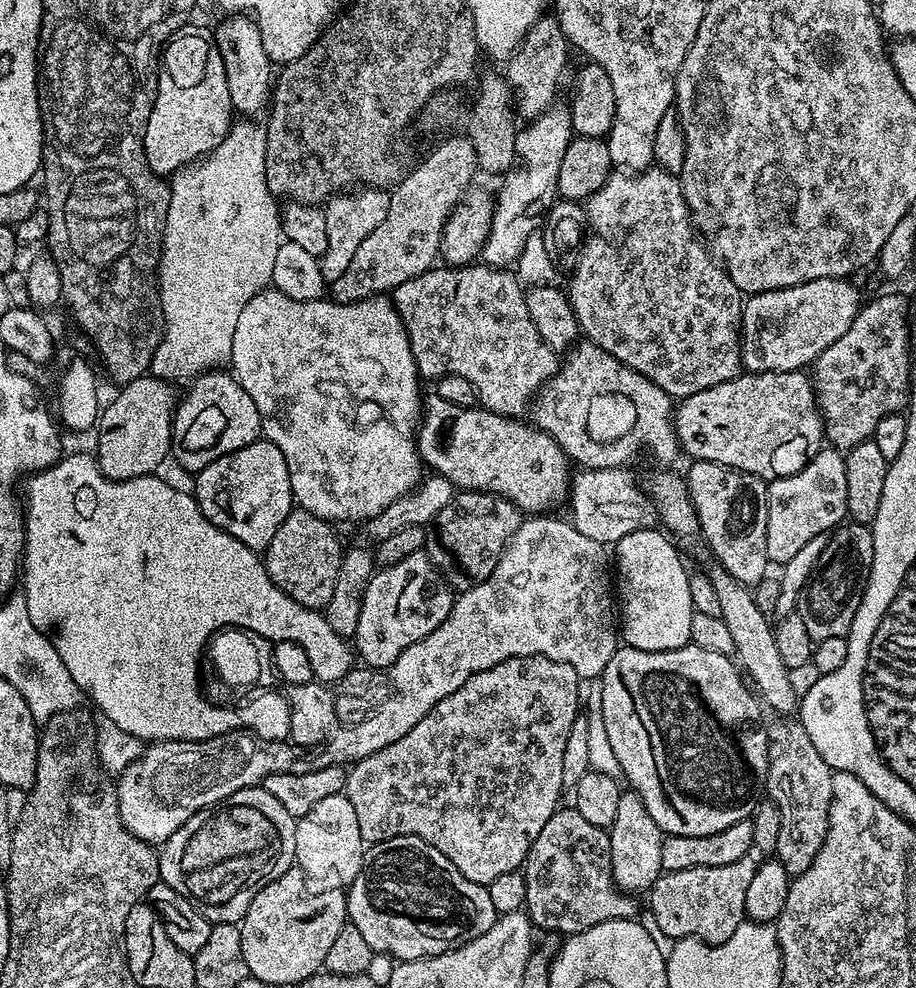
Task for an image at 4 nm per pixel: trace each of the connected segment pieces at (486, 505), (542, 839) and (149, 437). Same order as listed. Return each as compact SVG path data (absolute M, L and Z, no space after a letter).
M479 490L457 491L449 504L442 506L440 513L433 518L426 536L426 551L436 571L453 589L472 588L494 574L494 566L498 566L521 519L518 505L505 496Z
M575 806L557 807L556 812L542 826L542 834L534 838L530 850L526 854L522 871L526 878L526 902L524 908L537 929L545 928L548 934L571 934L590 930L590 926L598 926L607 920L631 920L637 915L636 904L631 895L621 892L612 878L610 866L610 838L607 831L587 818L578 814Z
M145 374L140 376L137 380L131 380L128 384L123 385L123 387L119 389L120 393L118 393L109 404L107 401L107 403L103 405L102 411L98 417L98 428L99 431L102 430L104 433L101 434L100 441L96 444L94 455L96 457L96 465L100 467L101 474L106 478L110 478L111 480L129 480L130 478L138 478L139 476L150 476L157 471L156 467L158 467L164 459L169 459L172 451L172 417L176 414L176 405L178 403L178 392L176 396L176 392L172 388L175 387L173 387L169 381L161 380L158 376Z

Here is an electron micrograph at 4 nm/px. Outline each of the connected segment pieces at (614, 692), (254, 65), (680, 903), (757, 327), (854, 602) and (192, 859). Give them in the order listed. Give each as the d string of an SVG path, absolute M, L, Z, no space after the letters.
M691 642L682 648L668 649L665 652L647 652L620 646L610 658L610 662L606 662L606 670L603 676L599 677L599 684L600 720L604 723L608 748L612 751L617 766L624 771L625 778L632 783L629 784L631 791L640 795L646 810L650 810L650 818L654 818L661 832L669 836L718 834L718 830L726 830L726 826L734 826L734 822L742 822L751 817L753 810L760 805L768 783L768 729L766 719L764 720L765 709L732 656L713 654L711 650L702 650Z
M228 14L214 31L214 39L226 66L226 86L230 86L230 102L241 117L256 118L269 107L274 87L274 65L262 46L262 34L255 19L247 14Z
M751 855L738 858L738 862L730 862L730 866L694 866L690 870L674 870L673 872L664 872L659 876L652 887L648 889L646 893L646 899L648 899L648 908L652 911L652 920L656 923L655 931L659 933L661 937L669 936L669 941L675 942L682 938L694 938L695 940L701 940L707 944L721 944L726 942L726 938L730 938L730 934L734 934L734 930L738 930L738 926L745 923L746 917L744 911L746 910L746 890L750 886L750 882L754 879L756 873L757 861L753 859Z
M842 276L814 278L810 282L778 290L751 293L744 300L744 313L740 319L742 333L740 359L743 367L749 372L798 372L815 365L822 350L838 342L838 338L842 338L846 330L850 330L850 322L854 322L854 318L861 310L860 292L851 284L852 282L851 279Z
M848 522L837 527L828 536L816 568L800 593L798 605L802 623L813 642L839 636L847 637L850 626L858 614L858 606L864 597L873 562L874 538L869 525Z
M263 786L255 788L243 788L234 794L230 794L228 799L221 800L219 804L211 804L208 808L198 810L181 826L175 834L165 840L159 849L160 854L160 878L163 883L171 886L174 890L178 890L178 894L182 894L182 898L186 898L198 910L198 914L202 914L213 924L234 924L239 925L244 919L246 910L250 906L250 902L254 902L254 894L258 894L258 890L262 890L264 884L274 882L274 878L278 878L282 874L286 874L289 868L293 867L295 856L295 828L297 817L292 816L286 810L286 806L282 806L282 802L278 802L278 798L274 798L274 794L270 794Z

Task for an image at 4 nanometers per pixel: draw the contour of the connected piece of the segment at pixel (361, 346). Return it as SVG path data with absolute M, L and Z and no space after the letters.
M271 286L252 296L250 302L242 308L242 315L238 318L238 327L234 329L234 346L230 371L236 381L254 398L254 406L258 406L260 415L260 430L263 439L274 442L278 450L282 450L282 458L286 458L286 466L290 470L290 486L293 501L307 512L329 522L336 520L360 520L366 522L371 516L382 514L390 502L398 502L406 493L412 491L421 483L426 472L426 465L420 457L416 445L416 430L422 415L422 395L420 383L422 377L418 366L414 362L414 354L410 348L410 338L404 329L402 318L398 314L396 305L387 295L370 296L365 300L340 304L331 298L298 302L294 298L286 298L276 288Z

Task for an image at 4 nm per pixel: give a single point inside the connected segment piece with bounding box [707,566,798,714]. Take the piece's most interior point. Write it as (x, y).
(753, 631)

